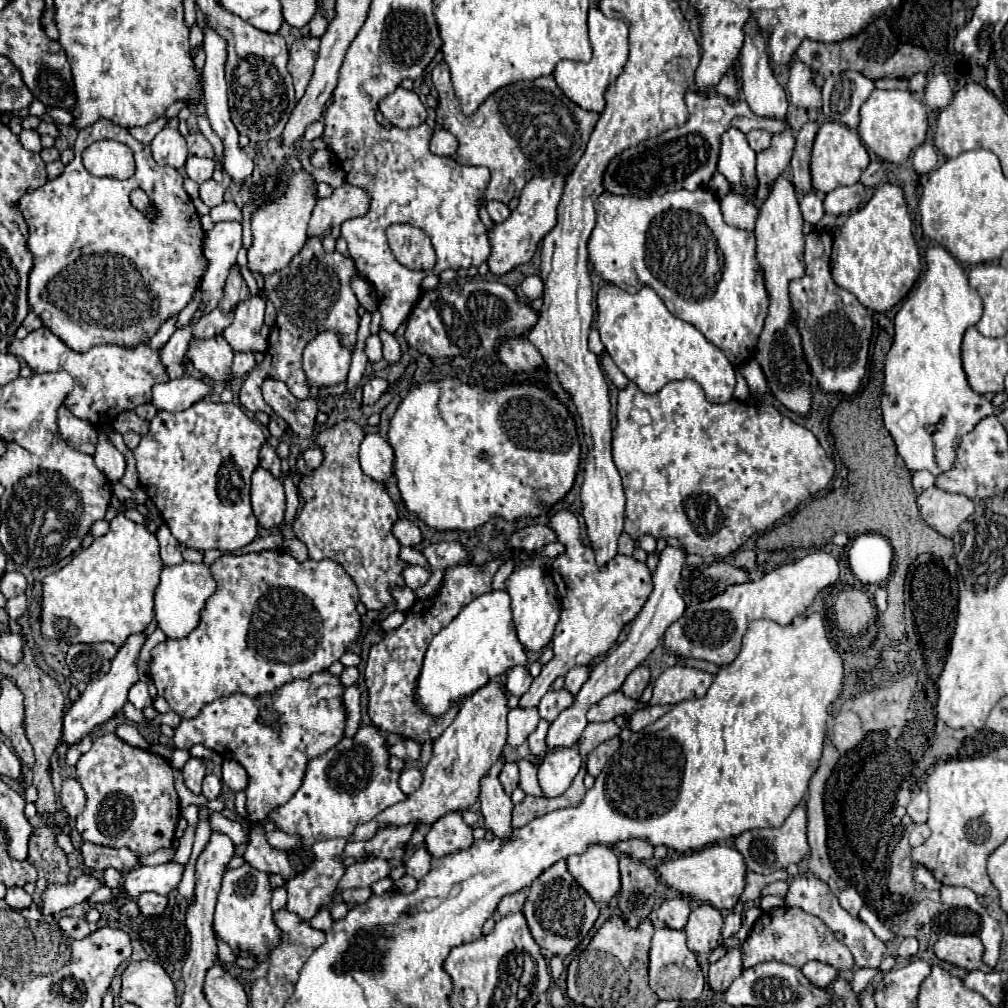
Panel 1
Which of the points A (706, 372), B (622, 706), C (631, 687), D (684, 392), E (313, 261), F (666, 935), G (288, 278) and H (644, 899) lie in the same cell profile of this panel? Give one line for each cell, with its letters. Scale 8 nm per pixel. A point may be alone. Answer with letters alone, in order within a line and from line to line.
A
B
C
D
E G
F
H

